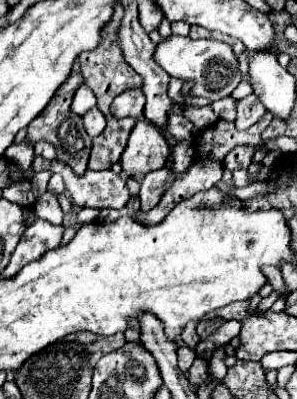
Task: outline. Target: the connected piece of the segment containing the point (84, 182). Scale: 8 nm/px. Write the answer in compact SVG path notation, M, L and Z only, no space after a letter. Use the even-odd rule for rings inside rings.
M35 157L33 171L51 171L59 173L65 179L67 193L71 201L79 207L93 207L93 209L123 209L129 201L127 183L121 175L107 171L87 171L83 177L77 177L69 165L63 165L63 161L47 161L43 157Z

